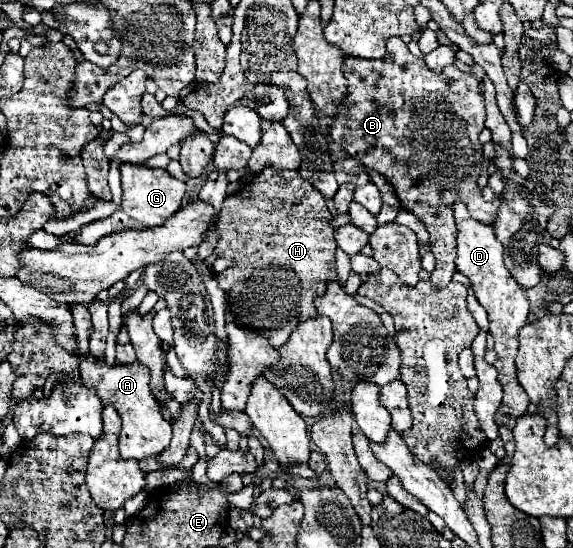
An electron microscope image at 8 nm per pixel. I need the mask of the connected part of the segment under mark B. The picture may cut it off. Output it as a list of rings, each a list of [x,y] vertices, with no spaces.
[[[401,38],[387,40],[387,54],[381,60],[363,60],[355,56],[345,56],[343,74],[347,78],[347,96],[343,106],[337,108],[337,116],[329,124],[329,134],[335,144],[339,144],[349,156],[361,160],[367,170],[375,170],[389,180],[401,206],[413,212],[429,232],[431,252],[435,254],[435,270],[431,272],[431,284],[445,288],[455,274],[455,220],[453,204],[465,202],[471,218],[493,224],[497,220],[497,210],[501,196],[493,202],[485,202],[477,186],[481,172],[483,150],[479,144],[479,132],[485,128],[485,106],[481,80],[471,72],[463,72],[457,66],[447,66],[441,74],[427,68],[425,60],[415,58]]]

